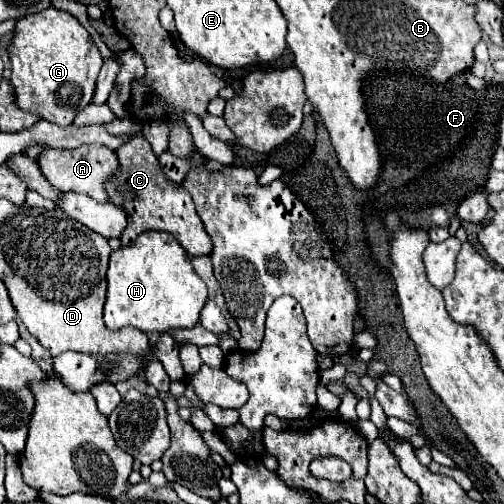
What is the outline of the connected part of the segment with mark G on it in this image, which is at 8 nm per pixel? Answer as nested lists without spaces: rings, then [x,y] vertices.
[[[57,7],[19,19],[13,33],[7,53],[11,61],[9,81],[17,107],[59,127],[71,125],[77,111],[91,103],[97,73],[103,65],[91,35],[69,11]]]

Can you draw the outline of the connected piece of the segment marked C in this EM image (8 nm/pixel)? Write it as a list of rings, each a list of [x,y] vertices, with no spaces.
[[[135,135],[115,153],[119,159],[119,169],[107,179],[105,193],[109,197],[109,203],[123,209],[131,219],[121,235],[123,245],[131,245],[141,233],[149,229],[159,229],[159,231],[169,231],[173,237],[177,237],[177,241],[189,255],[209,255],[211,239],[203,229],[203,221],[195,211],[191,195],[181,185],[175,185],[163,175],[159,161],[153,155],[145,137]]]

